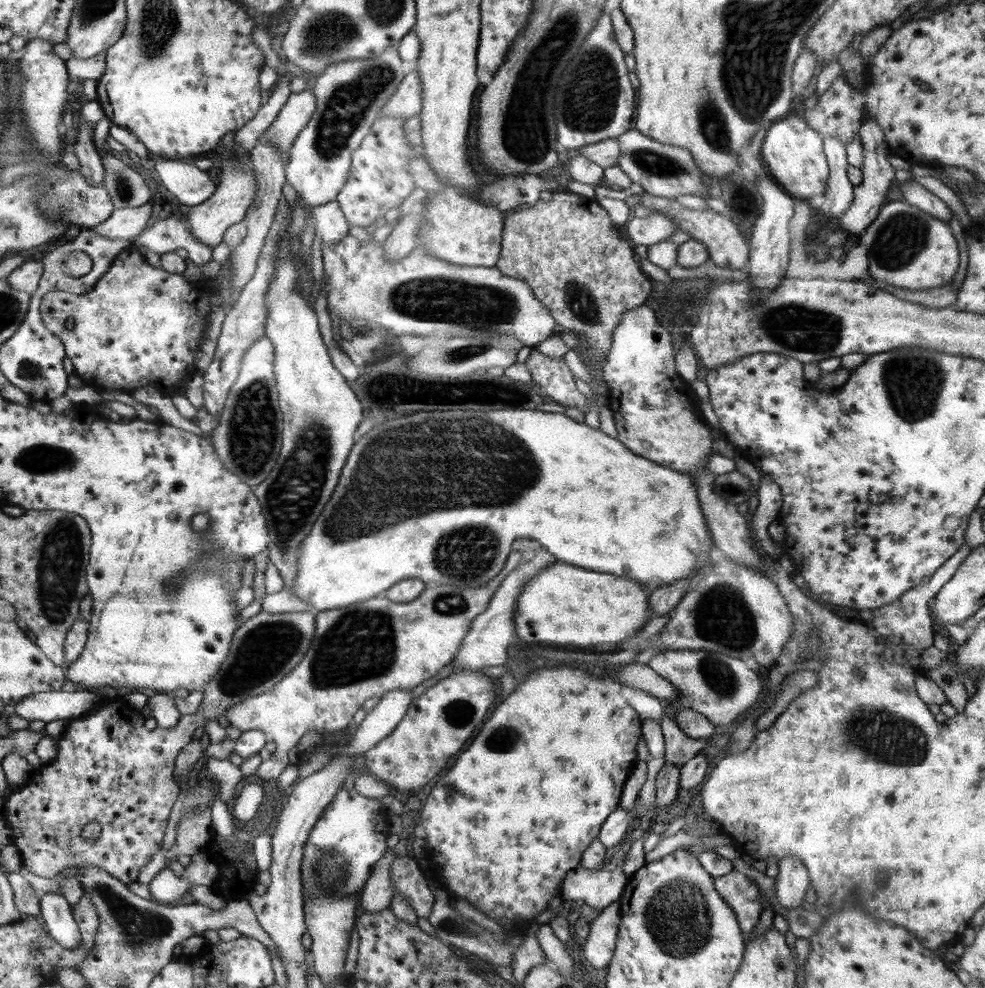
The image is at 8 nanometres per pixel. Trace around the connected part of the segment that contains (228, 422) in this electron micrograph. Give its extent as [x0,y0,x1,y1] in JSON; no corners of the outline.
[211,336,283,488]

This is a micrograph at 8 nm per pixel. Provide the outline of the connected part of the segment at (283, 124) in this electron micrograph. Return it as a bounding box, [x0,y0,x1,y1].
[258,92,316,160]

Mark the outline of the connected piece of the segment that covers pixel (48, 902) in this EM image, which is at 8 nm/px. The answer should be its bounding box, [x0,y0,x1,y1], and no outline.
[39,891,81,949]

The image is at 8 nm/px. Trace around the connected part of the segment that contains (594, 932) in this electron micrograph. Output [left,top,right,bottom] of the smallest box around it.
[584,903,620,969]

